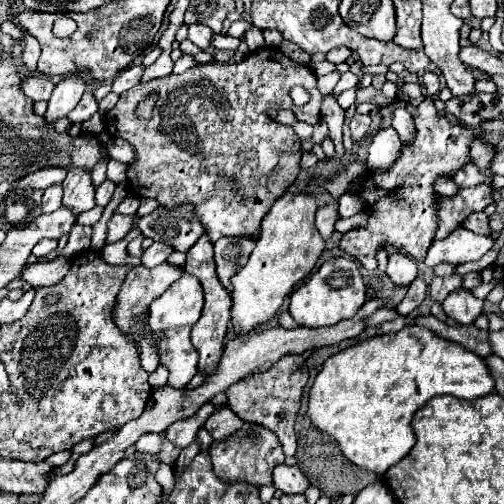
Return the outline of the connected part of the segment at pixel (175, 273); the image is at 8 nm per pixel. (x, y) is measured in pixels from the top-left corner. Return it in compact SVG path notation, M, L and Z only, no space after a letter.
M160 264L160 266L156 266L156 268L140 268L140 266L136 266L136 268L132 268L132 270L126 274L126 280L124 280L120 292L118 292L118 298L116 298L116 306L114 306L114 316L112 316L112 318L114 318L116 326L128 336L130 342L136 344L138 338L140 338L140 336L146 336L146 334L156 336L156 332L148 326L148 304L154 302L156 298L160 298L162 292L164 292L172 282L176 282L182 272L184 272L184 270L178 268L178 266Z

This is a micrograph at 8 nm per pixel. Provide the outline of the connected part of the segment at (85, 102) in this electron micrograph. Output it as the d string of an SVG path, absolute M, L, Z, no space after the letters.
M84 92L82 100L78 102L78 106L68 114L70 122L86 122L90 116L94 116L98 112L98 102L94 98L92 92Z

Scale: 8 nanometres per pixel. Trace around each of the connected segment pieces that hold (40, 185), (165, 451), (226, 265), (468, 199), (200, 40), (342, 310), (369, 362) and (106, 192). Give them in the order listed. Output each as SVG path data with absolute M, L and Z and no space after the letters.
M44 168L40 172L34 172L30 176L24 176L24 180L18 180L14 186L16 188L38 188L38 190L46 190L50 186L56 186L56 184L62 184L62 180L66 178L66 172L64 168Z
M166 431L160 433L160 436L162 436L162 448L158 454L158 459L162 463L173 466L181 452L181 449L175 446L174 444L172 444L166 438Z
M220 238L218 242L214 242L216 274L228 292L232 292L230 278L248 262L254 246L256 240L252 238Z
M480 184L478 190L460 190L454 198L442 200L444 204L440 204L440 228L436 230L436 238L446 238L450 232L460 228L470 214L482 212L494 202L492 186L488 184Z
M192 24L188 26L188 40L194 42L198 48L210 48L210 38L212 38L212 30L208 26L200 26L200 24Z
M330 258L326 260L318 272L314 272L300 288L296 288L290 296L290 316L298 326L322 328L334 326L340 320L350 320L366 302L366 286L358 264L352 258Z
M404 326L392 338L390 334L362 340L334 356L330 356L318 372L308 400L308 416L312 424L330 434L344 456L356 466L374 474L384 474L390 466L398 464L416 444L416 434L410 426L414 414L434 396L456 396L462 400L476 400L494 392L494 378L484 358L436 336L424 326Z
M106 180L104 184L100 184L100 186L96 188L96 204L98 204L98 206L106 206L106 204L110 202L112 194L114 194L114 188L116 188L116 184L110 182L110 180Z

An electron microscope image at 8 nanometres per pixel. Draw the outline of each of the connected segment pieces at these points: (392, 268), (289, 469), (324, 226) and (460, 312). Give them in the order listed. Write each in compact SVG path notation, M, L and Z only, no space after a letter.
M392 254L388 268L386 268L388 278L396 284L396 286L410 286L412 280L416 278L416 262L408 256L400 254Z
M278 464L272 470L272 484L276 490L284 494L302 494L310 482L306 480L306 476L300 472L298 466Z
M334 204L318 208L318 212L316 212L316 226L318 226L318 232L322 234L324 240L332 236L336 220L338 220L338 208Z
M460 288L448 294L448 298L442 302L444 312L448 318L452 318L458 324L470 326L476 322L476 318L482 314L484 310L484 300L474 298L468 290Z

